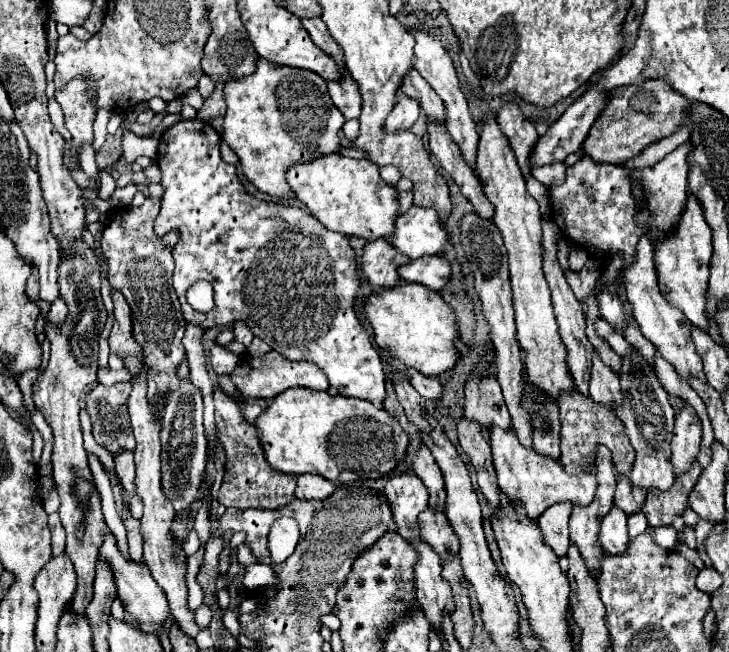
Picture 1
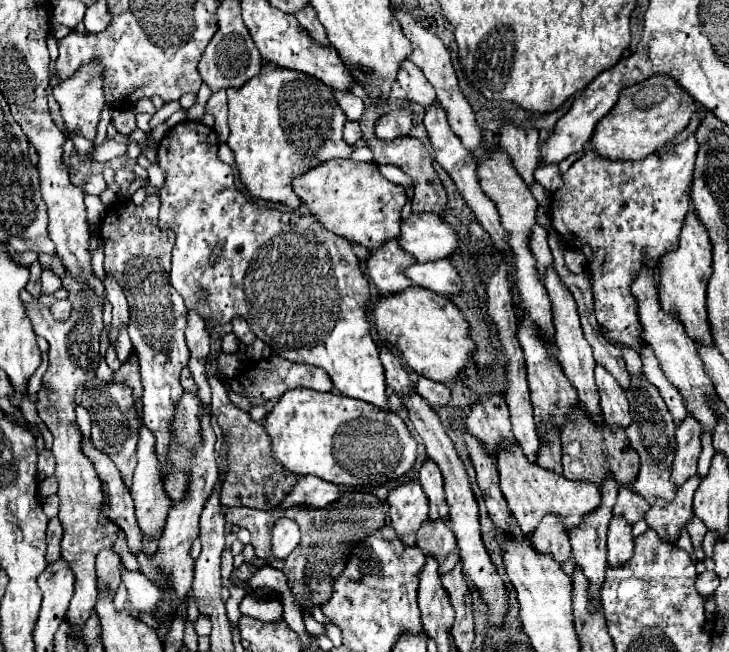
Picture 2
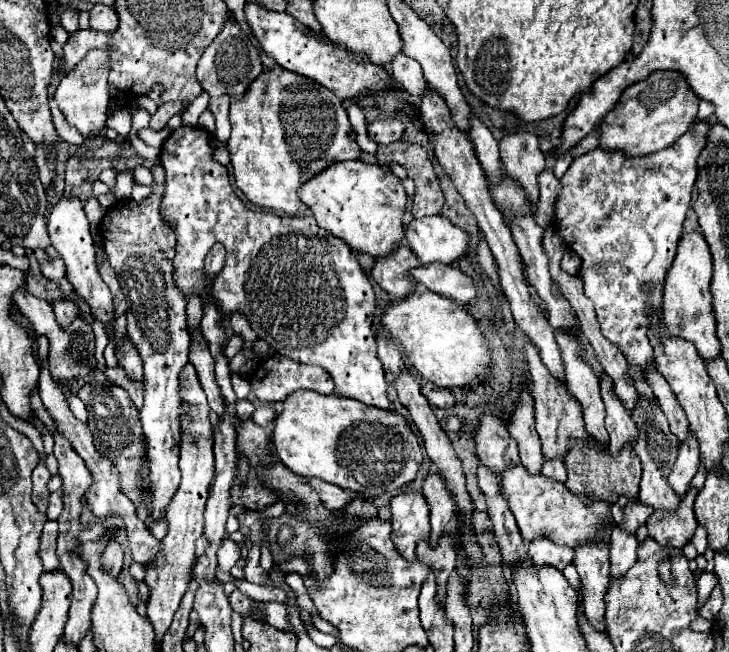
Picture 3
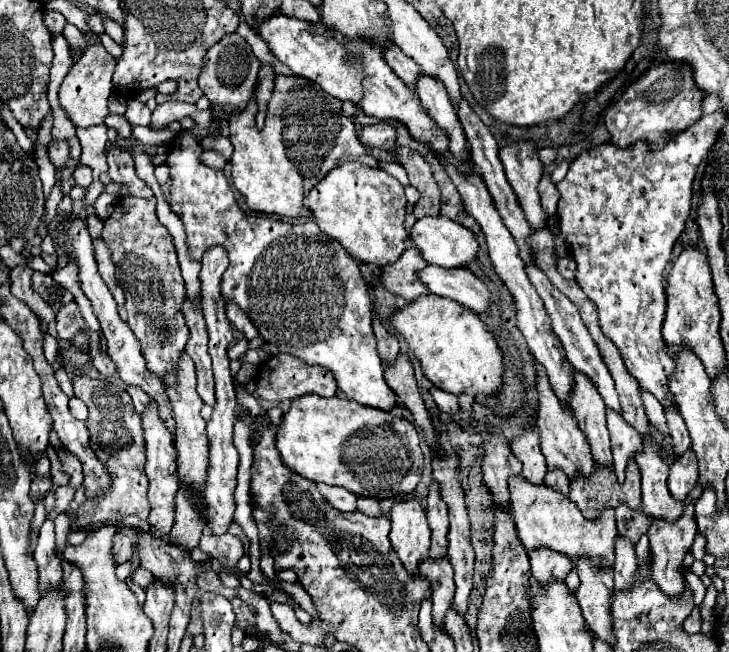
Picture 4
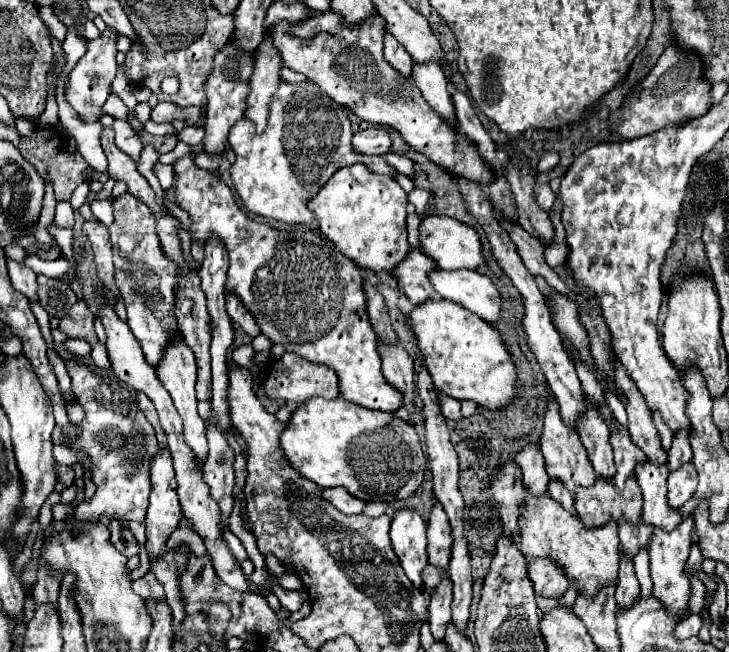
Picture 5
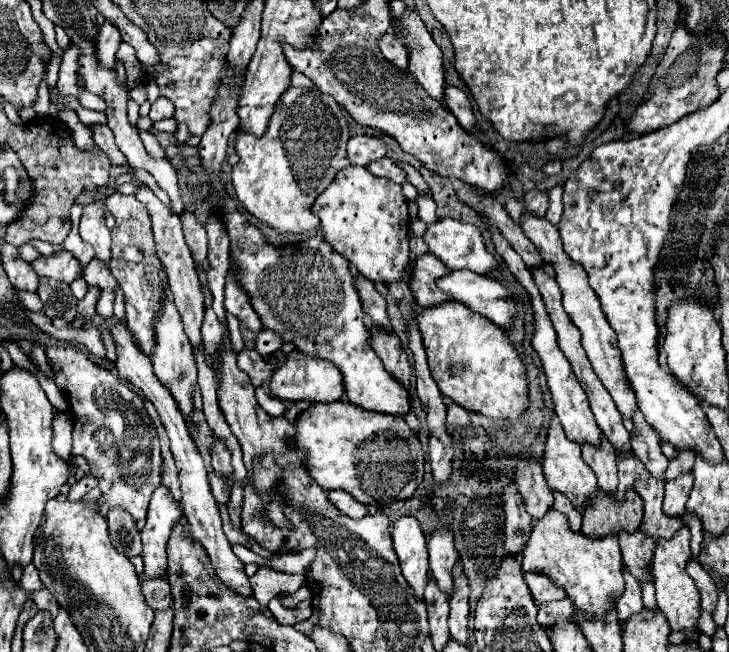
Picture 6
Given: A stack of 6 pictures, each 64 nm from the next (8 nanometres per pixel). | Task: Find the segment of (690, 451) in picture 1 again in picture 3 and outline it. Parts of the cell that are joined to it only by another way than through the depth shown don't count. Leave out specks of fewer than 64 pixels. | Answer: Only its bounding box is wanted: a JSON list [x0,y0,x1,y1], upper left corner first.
[668,430,700,496]

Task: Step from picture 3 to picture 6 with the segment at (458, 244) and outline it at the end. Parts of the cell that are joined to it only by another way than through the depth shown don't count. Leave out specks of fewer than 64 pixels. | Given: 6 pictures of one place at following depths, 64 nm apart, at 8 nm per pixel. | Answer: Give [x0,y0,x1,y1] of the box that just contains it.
[424,218,496,274]

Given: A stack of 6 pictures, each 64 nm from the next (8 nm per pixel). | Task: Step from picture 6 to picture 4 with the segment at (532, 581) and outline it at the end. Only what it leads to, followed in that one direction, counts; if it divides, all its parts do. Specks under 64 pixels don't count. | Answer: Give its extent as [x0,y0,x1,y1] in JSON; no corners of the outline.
[528,548,574,584]

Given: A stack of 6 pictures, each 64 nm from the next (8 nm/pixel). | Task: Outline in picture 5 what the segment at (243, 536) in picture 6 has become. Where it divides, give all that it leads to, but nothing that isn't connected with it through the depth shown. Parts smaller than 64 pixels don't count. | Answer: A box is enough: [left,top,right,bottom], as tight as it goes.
[265,554,289,577]

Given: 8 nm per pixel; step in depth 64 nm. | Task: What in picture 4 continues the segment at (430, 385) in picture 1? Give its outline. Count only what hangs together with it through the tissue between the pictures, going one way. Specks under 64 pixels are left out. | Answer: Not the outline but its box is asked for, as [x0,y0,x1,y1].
[428,386,458,414]

